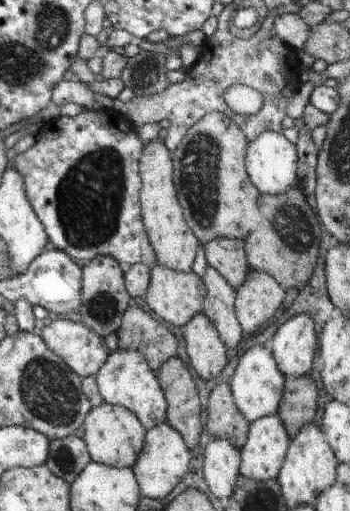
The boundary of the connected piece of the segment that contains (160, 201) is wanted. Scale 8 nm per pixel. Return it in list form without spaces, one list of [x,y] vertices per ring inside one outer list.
[[[152,141],[145,143],[140,153],[139,173],[141,177],[140,205],[144,229],[154,249],[158,265],[166,269],[190,273],[198,253],[200,242],[191,232],[184,219],[182,207],[173,183],[173,165],[171,152],[166,149],[165,143]]]

